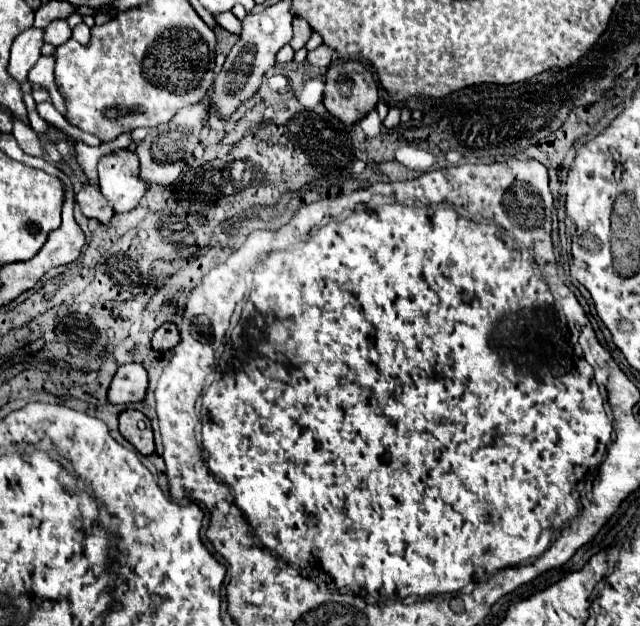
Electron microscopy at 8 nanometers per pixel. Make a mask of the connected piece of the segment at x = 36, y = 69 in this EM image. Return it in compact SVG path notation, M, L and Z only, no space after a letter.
M40 56L38 58L38 62L28 72L28 82L46 88L49 91L52 104L64 117L66 116L64 99L58 91L56 82L54 82L54 58L52 56Z

